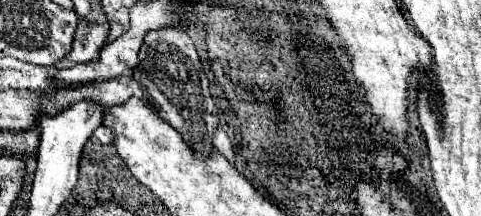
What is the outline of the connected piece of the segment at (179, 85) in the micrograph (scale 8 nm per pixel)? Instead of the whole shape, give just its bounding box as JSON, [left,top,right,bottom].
[134,27,218,157]

